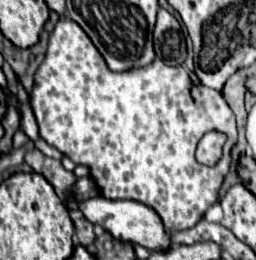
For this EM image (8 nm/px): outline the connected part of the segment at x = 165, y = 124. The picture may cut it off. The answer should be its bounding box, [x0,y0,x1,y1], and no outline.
[30,19,238,231]

